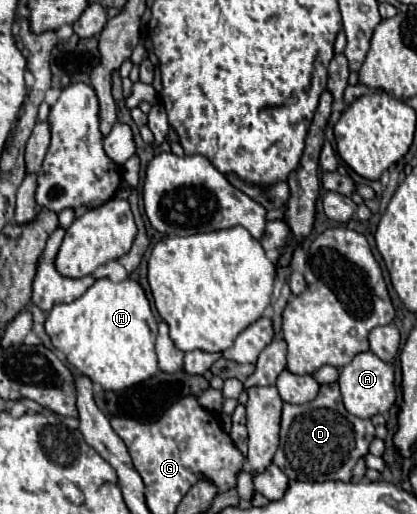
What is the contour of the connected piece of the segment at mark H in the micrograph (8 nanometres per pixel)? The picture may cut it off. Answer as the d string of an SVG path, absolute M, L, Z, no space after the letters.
M99 278L77 300L55 304L47 314L45 332L49 334L51 344L57 350L65 352L67 360L79 374L89 376L95 384L101 384L105 390L125 390L151 378L157 372L157 354L155 354L157 320L141 284L131 278L123 282L111 282L109 278Z

